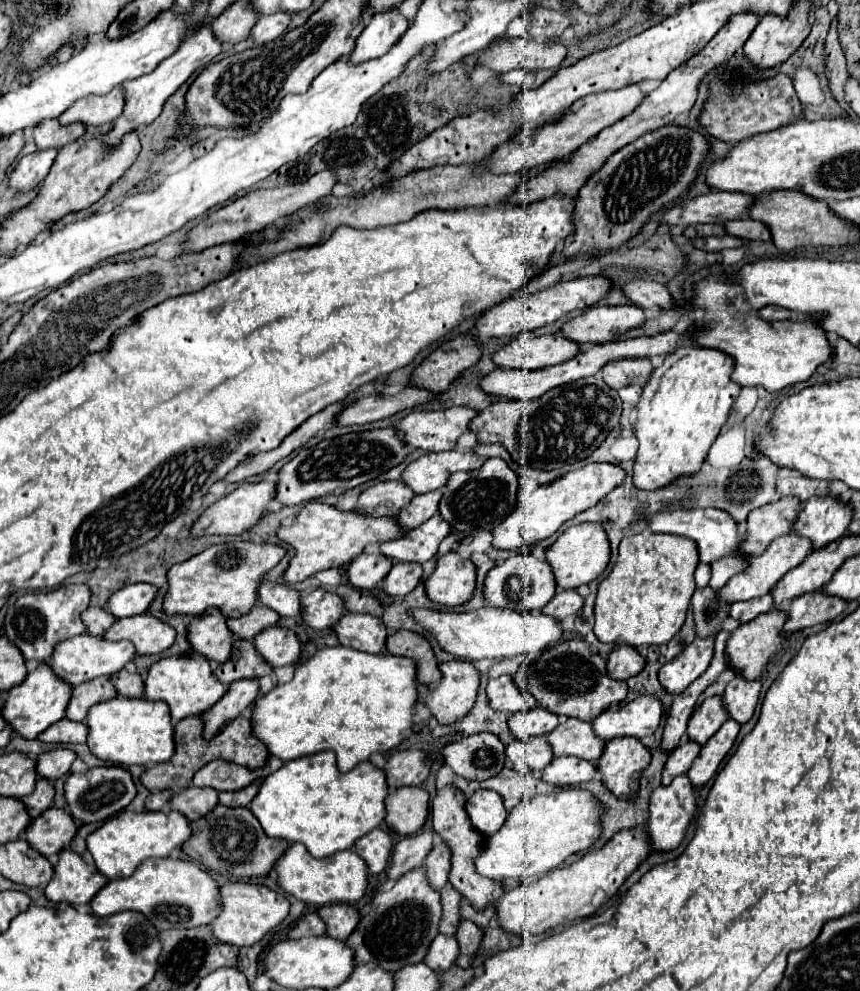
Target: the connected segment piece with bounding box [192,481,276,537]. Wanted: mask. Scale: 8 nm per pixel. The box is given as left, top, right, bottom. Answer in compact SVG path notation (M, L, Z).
M260 481L260 483L242 483L236 491L224 495L220 501L210 505L202 517L194 523L192 535L240 535L252 529L266 513L268 503L276 495L276 481Z

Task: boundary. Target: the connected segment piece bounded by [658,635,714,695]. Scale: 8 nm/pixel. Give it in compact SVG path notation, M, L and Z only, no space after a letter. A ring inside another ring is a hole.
M714 635L708 637L696 637L690 645L684 647L684 651L666 663L658 677L660 683L674 695L682 693L694 679L702 675L702 671L708 669L714 655Z

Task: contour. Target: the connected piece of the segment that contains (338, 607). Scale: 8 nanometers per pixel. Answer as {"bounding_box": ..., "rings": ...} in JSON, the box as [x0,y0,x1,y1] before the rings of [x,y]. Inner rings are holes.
{"bounding_box":[302,589,346,629],"rings":[[[326,589],[302,593],[302,623],[312,629],[332,629],[346,613],[346,603],[340,595]]]}

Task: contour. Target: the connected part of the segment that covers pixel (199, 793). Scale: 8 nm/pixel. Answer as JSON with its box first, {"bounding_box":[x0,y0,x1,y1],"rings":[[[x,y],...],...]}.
{"bounding_box":[170,787,218,821],"rings":[[[186,787],[170,799],[170,807],[184,813],[190,821],[196,821],[196,819],[208,815],[216,805],[218,805],[216,789]]]}

